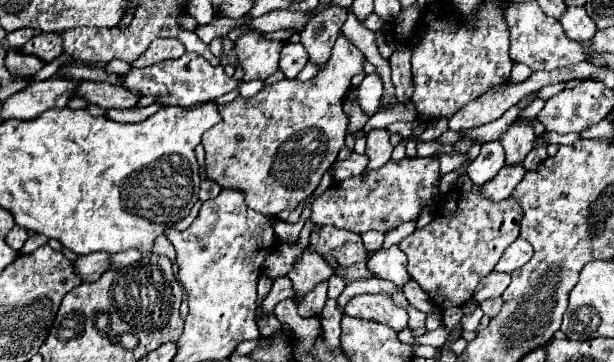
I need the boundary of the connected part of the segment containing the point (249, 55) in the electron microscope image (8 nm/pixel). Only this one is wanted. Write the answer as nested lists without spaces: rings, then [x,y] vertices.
[[[248,30],[236,38],[238,60],[244,68],[244,80],[266,80],[278,70],[280,50],[286,46],[284,40],[268,40],[264,32]]]

